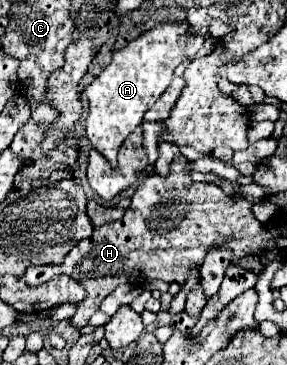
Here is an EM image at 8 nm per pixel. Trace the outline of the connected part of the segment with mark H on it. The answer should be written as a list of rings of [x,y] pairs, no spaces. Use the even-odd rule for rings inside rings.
[[[183,155],[171,163],[167,177],[151,173],[137,187],[129,209],[121,221],[95,229],[87,241],[79,241],[65,261],[57,265],[55,275],[69,275],[79,281],[87,295],[77,305],[69,325],[83,329],[101,301],[121,283],[143,285],[151,279],[185,285],[191,269],[199,269],[213,241],[237,235],[249,237],[261,231],[261,223],[251,213],[251,203],[238,193],[229,197],[217,185],[193,183],[185,167],[191,165]]]

